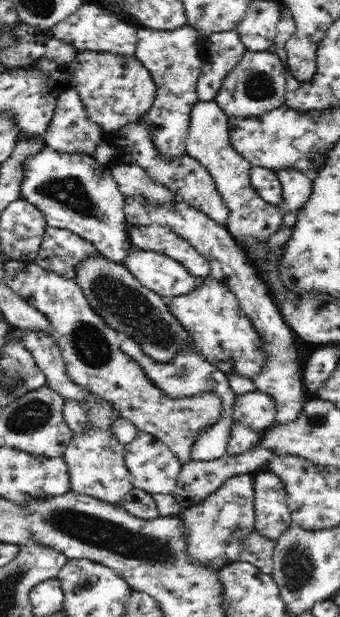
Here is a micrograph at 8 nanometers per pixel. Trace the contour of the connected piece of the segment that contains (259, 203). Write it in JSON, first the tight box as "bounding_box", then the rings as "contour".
{"bounding_box":[186,101,286,244],"contour":[[[200,101],[191,112],[190,136],[186,142],[186,151],[197,159],[214,180],[219,195],[227,207],[225,224],[239,244],[247,237],[267,239],[283,226],[286,212],[277,205],[266,202],[251,182],[250,162],[243,158],[231,144],[227,116],[216,101]]]}

